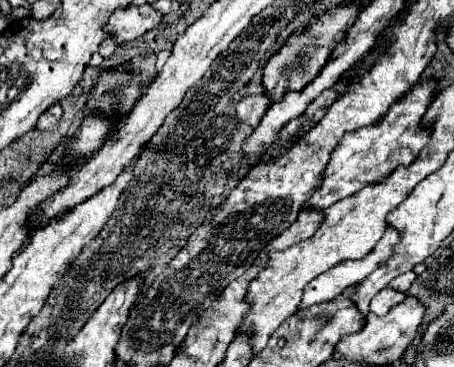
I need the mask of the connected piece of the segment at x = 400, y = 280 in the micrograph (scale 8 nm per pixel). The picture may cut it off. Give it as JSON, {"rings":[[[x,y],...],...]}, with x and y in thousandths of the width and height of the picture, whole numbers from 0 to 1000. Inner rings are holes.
{"rings":[[[905,736],[905,741],[879,747],[870,763],[861,763],[861,768],[857,768],[857,779],[866,779],[866,785],[870,785],[870,790],[879,790],[879,796],[896,796],[914,757],[919,757],[919,747]]]}

